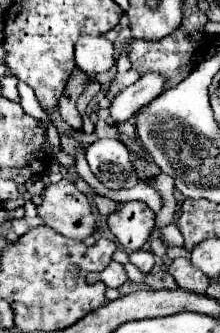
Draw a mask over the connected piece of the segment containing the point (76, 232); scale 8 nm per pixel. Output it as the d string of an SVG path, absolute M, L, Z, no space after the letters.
M68 179L46 187L38 213L56 233L76 241L90 237L96 227L88 199Z

